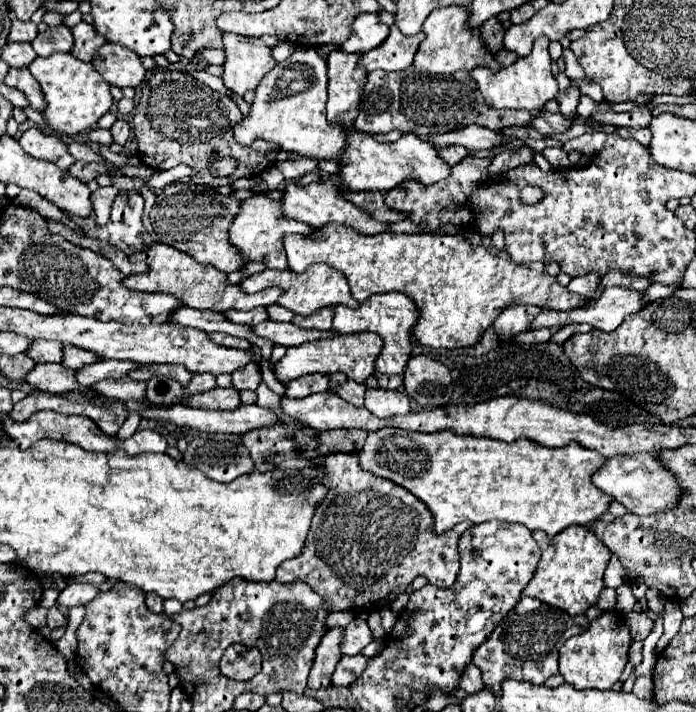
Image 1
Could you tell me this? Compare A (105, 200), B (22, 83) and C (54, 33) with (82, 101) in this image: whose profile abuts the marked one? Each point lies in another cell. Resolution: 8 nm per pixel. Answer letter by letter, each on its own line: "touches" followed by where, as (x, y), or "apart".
A: apart
B: touches (40, 87)
C: touches (53, 52)

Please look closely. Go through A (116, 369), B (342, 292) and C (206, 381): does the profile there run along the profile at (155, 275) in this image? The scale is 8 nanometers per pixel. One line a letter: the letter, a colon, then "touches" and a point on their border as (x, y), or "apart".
A: apart
B: touches (262, 290)
C: apart

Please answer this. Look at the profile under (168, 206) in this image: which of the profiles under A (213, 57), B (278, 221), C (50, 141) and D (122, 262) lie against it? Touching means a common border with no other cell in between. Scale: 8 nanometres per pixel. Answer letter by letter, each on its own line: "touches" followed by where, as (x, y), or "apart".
A: apart
B: touches (231, 241)
C: apart
D: apart

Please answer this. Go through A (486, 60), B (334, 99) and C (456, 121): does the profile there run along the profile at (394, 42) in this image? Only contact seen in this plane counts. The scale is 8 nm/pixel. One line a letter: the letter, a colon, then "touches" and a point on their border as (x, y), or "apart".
A: touches (417, 47)
B: touches (359, 65)
C: touches (390, 71)

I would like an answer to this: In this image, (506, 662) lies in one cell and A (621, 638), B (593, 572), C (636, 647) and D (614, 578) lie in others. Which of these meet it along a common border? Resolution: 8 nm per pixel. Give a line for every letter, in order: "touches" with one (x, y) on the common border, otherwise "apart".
A: touches (565, 641)
B: touches (552, 606)
C: apart
D: apart

